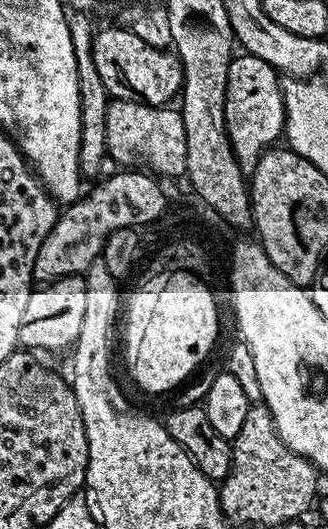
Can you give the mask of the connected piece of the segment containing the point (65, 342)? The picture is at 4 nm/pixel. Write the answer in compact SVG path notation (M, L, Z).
M69 275L31 290L28 309L24 309L24 321L20 321L19 344L34 353L73 348L80 337L80 324L84 322L84 304L87 299L85 283L82 275Z

